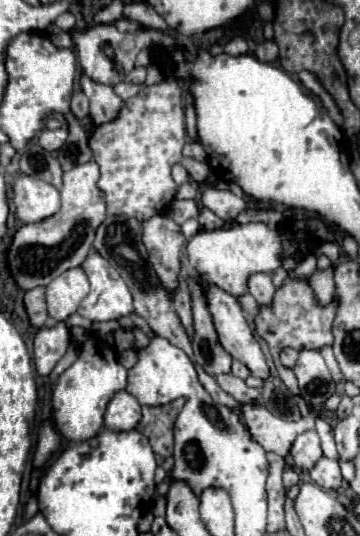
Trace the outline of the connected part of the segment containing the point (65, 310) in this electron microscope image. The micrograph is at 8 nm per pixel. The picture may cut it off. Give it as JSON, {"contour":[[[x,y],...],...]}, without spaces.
{"contour":[[[80,266],[70,268],[70,272],[64,272],[62,276],[54,278],[46,286],[48,314],[54,320],[66,320],[76,312],[78,304],[88,292],[90,292],[90,286],[84,270]]]}

